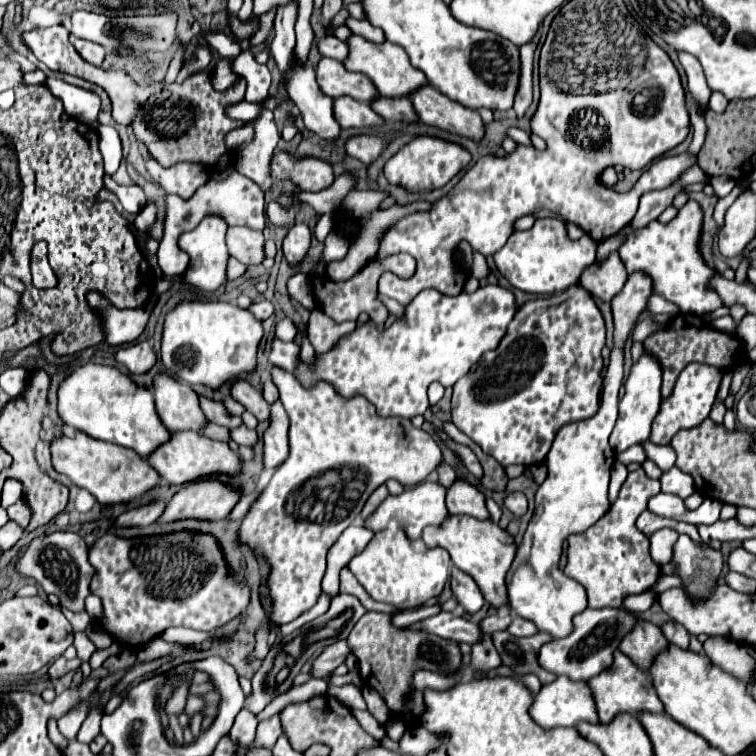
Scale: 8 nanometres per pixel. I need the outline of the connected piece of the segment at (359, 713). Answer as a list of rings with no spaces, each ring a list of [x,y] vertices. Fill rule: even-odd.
[[[351,708],[351,714],[355,716],[355,720],[361,724],[361,728],[367,732],[367,734],[371,734],[373,738],[383,738],[385,736],[385,730],[383,730],[383,726],[367,712],[367,710],[357,710],[357,708]]]

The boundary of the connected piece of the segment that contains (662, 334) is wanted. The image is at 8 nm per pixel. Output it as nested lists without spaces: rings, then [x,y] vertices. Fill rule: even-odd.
[[[677,314],[665,330],[659,330],[655,334],[651,334],[645,342],[645,350],[649,350],[651,354],[655,354],[661,360],[663,366],[663,388],[661,394],[663,398],[669,396],[669,392],[673,390],[673,384],[679,376],[679,372],[691,364],[691,362],[703,362],[715,368],[725,370],[731,364],[731,356],[741,352],[741,340],[733,334],[727,332],[719,332],[715,328],[711,328],[701,316],[689,316],[689,314]]]

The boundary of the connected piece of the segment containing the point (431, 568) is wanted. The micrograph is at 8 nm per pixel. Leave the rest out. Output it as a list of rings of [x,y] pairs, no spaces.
[[[401,530],[377,532],[367,548],[347,564],[373,600],[387,602],[397,608],[415,608],[439,596],[449,578],[451,566],[451,558],[443,548],[427,548],[423,540],[411,542]]]

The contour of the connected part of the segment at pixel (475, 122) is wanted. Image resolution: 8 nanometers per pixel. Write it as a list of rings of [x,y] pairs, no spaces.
[[[425,84],[417,88],[415,92],[411,92],[407,98],[411,100],[421,122],[459,134],[459,136],[473,138],[473,140],[483,138],[481,116],[475,110],[465,108],[455,100],[449,100],[447,96],[437,92],[433,86]]]

